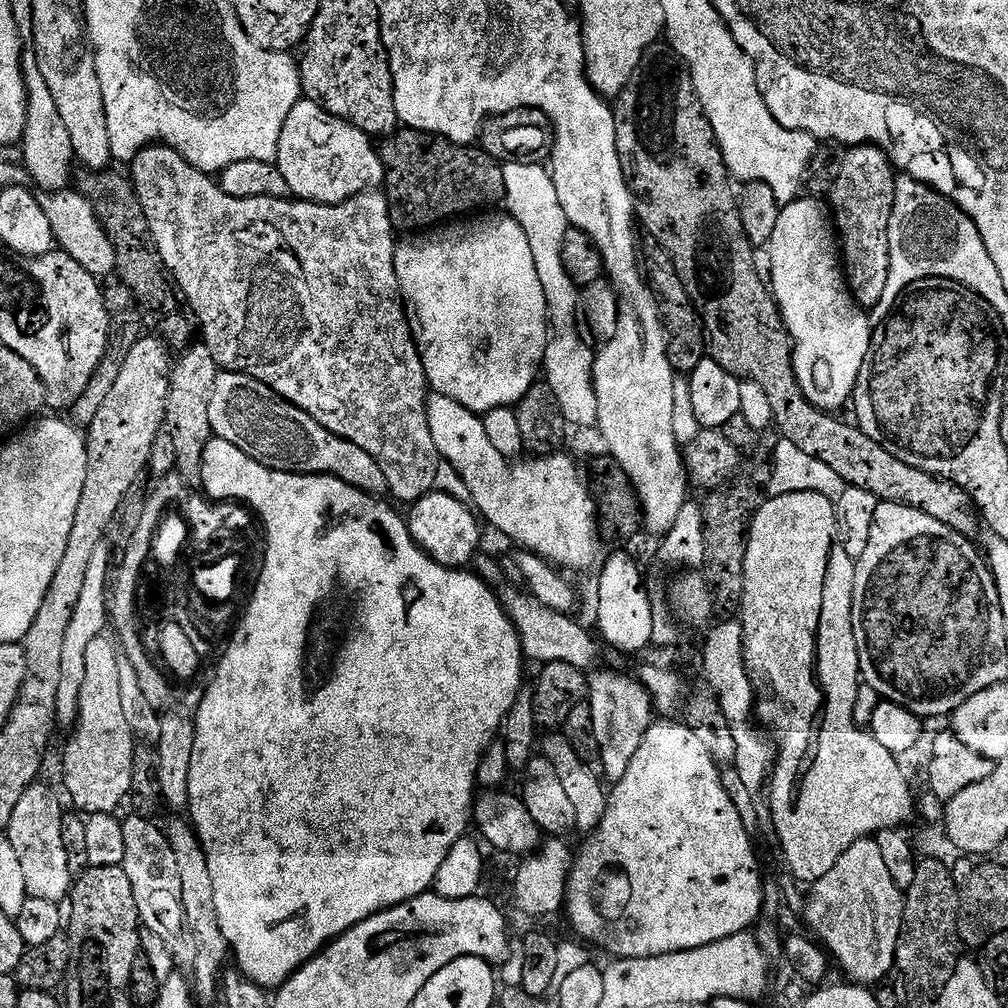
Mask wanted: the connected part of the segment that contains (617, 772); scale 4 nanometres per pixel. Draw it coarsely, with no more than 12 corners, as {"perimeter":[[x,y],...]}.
{"perimeter":[[620,672],[591,673],[599,767],[626,774],[654,722],[650,694]]}

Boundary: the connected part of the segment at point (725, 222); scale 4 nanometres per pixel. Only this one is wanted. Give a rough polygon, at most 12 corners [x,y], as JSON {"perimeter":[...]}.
{"perimeter":[[688,66],[615,97],[639,227],[707,355],[847,487],[971,537],[964,489],[804,397]]}

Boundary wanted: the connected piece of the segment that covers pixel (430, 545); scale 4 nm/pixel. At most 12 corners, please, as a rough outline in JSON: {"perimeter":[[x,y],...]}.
{"perimeter":[[433,490],[406,512],[414,542],[447,568],[480,548],[477,513]]}

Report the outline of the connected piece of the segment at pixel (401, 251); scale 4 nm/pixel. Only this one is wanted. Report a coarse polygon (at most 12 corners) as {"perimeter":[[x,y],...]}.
{"perimeter":[[510,214],[405,235],[429,389],[520,403],[550,339]]}

